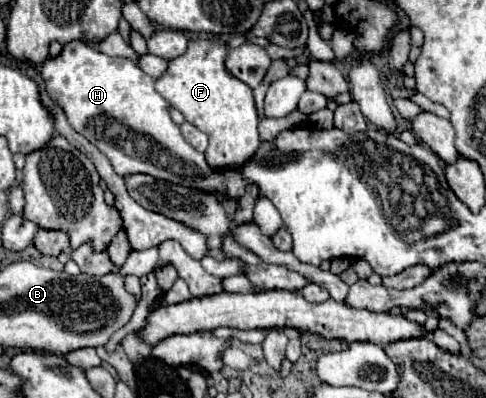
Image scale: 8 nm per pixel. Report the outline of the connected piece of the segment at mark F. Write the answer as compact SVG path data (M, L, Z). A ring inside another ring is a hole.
M191 39L189 49L169 61L169 69L155 81L155 89L175 107L185 119L209 135L205 159L211 169L225 173L227 169L241 169L253 153L261 147L259 117L253 107L253 91L243 81L235 79L225 69L227 49L213 39Z

